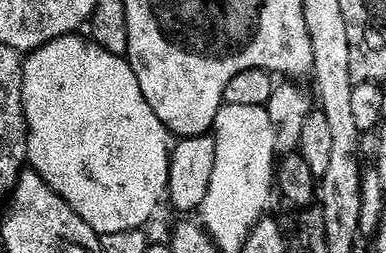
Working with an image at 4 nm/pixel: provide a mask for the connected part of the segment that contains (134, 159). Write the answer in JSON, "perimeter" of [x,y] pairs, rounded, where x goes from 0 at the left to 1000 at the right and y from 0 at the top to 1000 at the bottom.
{"perimeter":[[[189,134],[181,142],[163,142],[161,150],[150,150],[140,166],[130,166],[119,182],[109,182],[93,206],[70,209],[67,233],[60,241],[62,257],[62,458],[73,470],[73,625],[70,644],[78,652],[80,676],[93,680],[122,727],[132,727],[137,743],[142,743],[145,763],[153,767],[163,791],[184,814],[202,842],[202,850],[223,874],[238,905],[249,917],[249,929],[262,937],[275,925],[316,925],[316,909],[347,909],[352,901],[370,905],[378,889],[373,889],[399,846],[399,838],[409,822],[409,806],[422,798],[427,775],[433,771],[435,751],[435,711],[438,711],[438,640],[443,632],[443,573],[435,569],[435,553],[440,557],[440,530],[427,506],[425,486],[409,466],[404,451],[399,451],[396,427],[389,419],[383,403],[378,403],[376,375],[368,372],[368,356],[358,340],[358,308],[347,292],[347,277],[342,273],[342,257],[332,249],[329,233],[316,221],[298,221],[295,213],[285,213],[282,206],[264,186],[262,174],[249,170],[246,158],[236,150],[220,150],[215,158],[215,138]]]}

